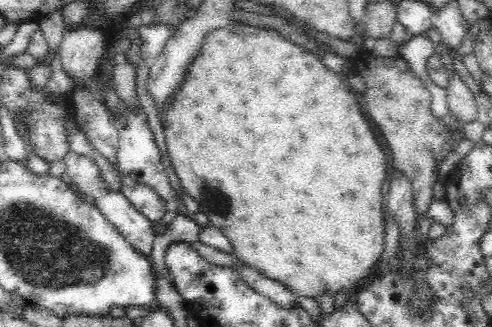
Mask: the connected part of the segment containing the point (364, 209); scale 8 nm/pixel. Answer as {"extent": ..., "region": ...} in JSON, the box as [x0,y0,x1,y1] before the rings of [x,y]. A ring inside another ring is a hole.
{"extent":[162,26,390,304],"region":[[[244,26],[244,28],[224,28],[216,30],[208,36],[202,54],[190,66],[190,74],[182,92],[172,100],[170,108],[166,108],[162,126],[168,140],[170,160],[176,168],[176,174],[182,182],[182,190],[198,202],[198,210],[210,218],[210,226],[216,226],[232,244],[232,256],[240,262],[256,268],[270,280],[282,282],[288,292],[296,298],[312,298],[320,304],[322,296],[336,298],[338,294],[346,294],[354,298],[362,288],[364,280],[372,280],[376,276],[378,262],[384,254],[386,242],[386,200],[382,188],[390,182],[390,168],[388,156],[384,154],[382,146],[374,138],[366,114],[360,112],[354,92],[346,88],[346,84],[336,76],[334,70],[324,66],[312,52],[280,38],[276,32],[266,32],[260,28]]]}

